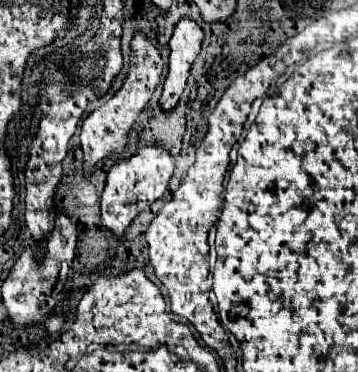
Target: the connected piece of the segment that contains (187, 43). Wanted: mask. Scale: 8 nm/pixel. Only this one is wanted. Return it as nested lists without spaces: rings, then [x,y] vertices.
[[[181,18],[179,24],[175,26],[175,32],[169,42],[169,46],[171,46],[169,74],[163,84],[163,94],[159,100],[161,110],[171,112],[177,106],[177,102],[185,90],[185,82],[189,78],[191,64],[201,50],[201,42],[203,42],[201,28],[193,20]]]

